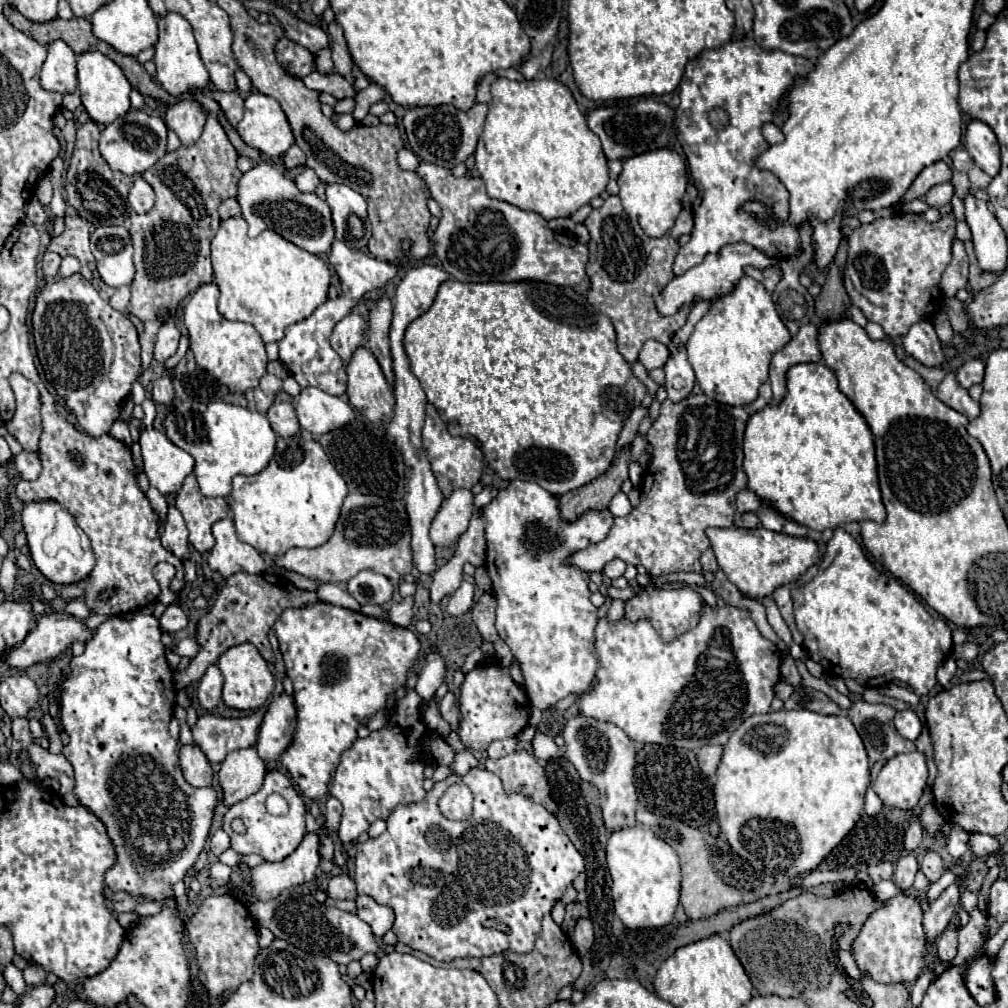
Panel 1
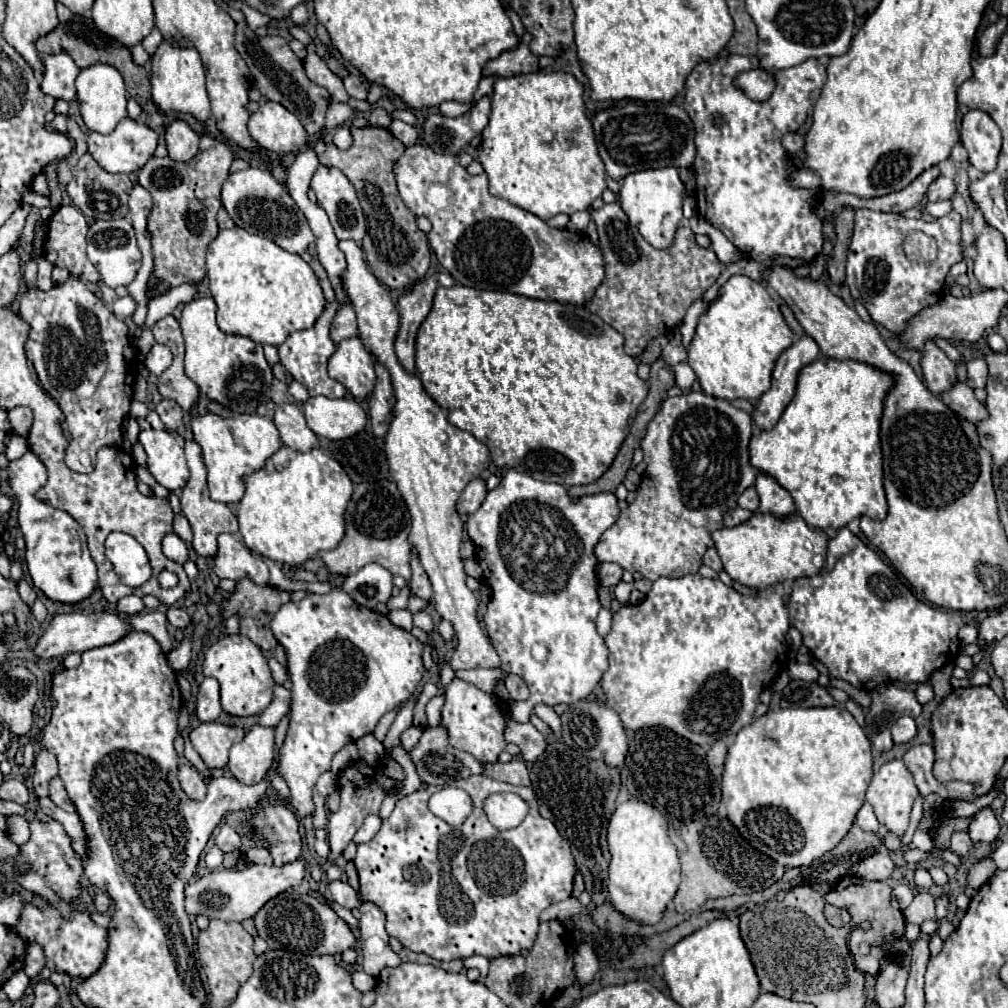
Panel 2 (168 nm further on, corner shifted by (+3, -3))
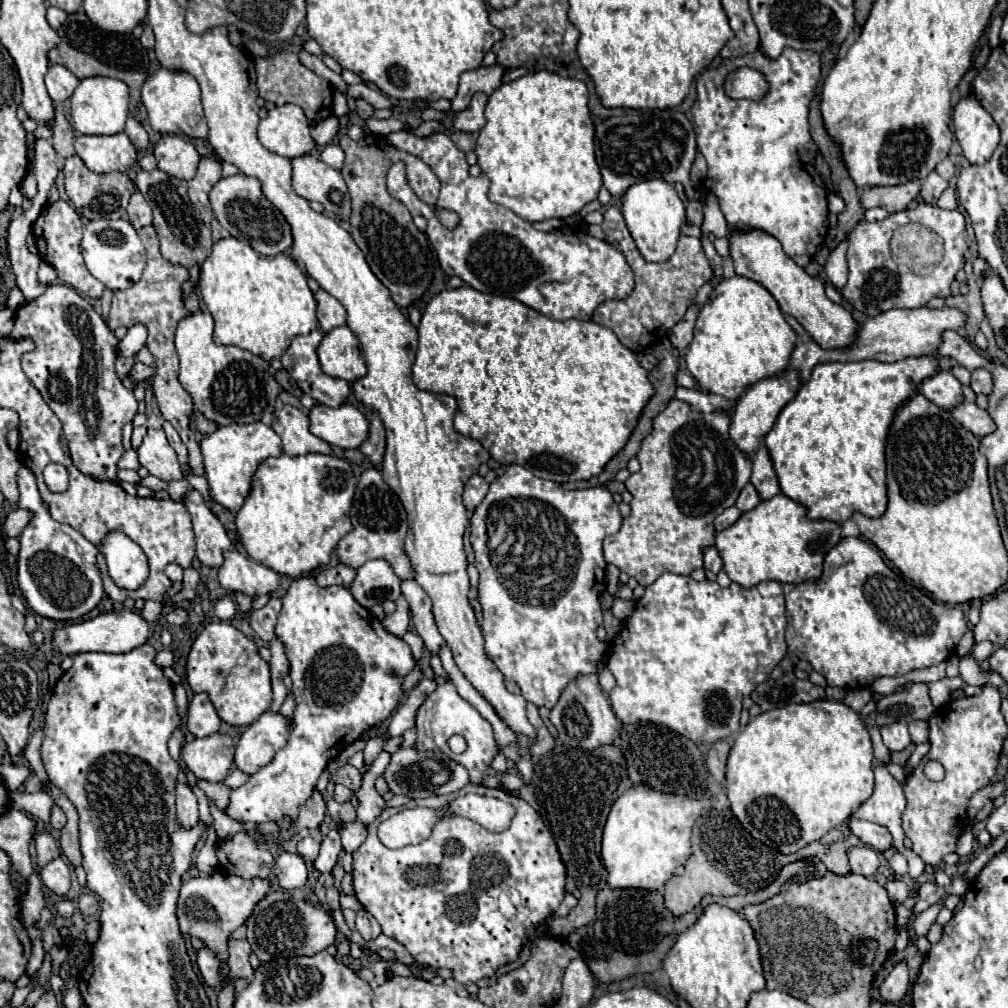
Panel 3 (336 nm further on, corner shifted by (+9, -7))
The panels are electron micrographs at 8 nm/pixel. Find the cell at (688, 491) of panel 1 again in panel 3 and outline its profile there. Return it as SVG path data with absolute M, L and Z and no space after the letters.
M672 399L668 407L654 419L654 431L642 441L638 451L640 471L626 479L626 489L632 493L632 513L622 521L618 533L604 539L606 563L634 577L640 585L652 585L662 573L690 575L702 567L706 547L714 545L714 519L724 509L732 507L740 489L750 481L750 459L738 451L728 435L730 417L720 413L692 411L684 401Z

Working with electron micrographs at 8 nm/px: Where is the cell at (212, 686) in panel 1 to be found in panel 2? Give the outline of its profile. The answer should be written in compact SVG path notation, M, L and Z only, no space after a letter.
M206 677L196 695L196 715L200 721L216 721L222 713L220 707L220 683L214 677Z

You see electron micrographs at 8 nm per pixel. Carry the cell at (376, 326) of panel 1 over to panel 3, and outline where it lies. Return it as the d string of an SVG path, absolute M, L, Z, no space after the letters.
M376 415L370 417L370 437L368 441L362 443L360 451L370 459L372 465L376 467L382 465L384 451L386 451L386 435L384 435L384 425L380 423L380 419L376 419Z

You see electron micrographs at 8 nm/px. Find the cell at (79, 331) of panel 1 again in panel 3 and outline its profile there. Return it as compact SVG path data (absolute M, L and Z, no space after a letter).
M62 283L50 285L44 295L24 303L16 311L10 339L24 337L30 337L36 343L36 349L22 357L22 369L60 419L74 465L88 477L118 481L116 465L124 455L122 427L130 423L138 411L134 393L124 393L124 387L122 393L120 389L112 391L114 395L108 395L112 399L100 399L100 395L112 387L106 385L106 377L112 375L112 367L104 369L102 349L106 345L116 349L118 339L94 307L72 287Z

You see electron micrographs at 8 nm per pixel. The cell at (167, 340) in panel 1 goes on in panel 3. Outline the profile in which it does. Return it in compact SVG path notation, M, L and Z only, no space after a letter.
M136 363L136 365L132 367L132 371L130 371L130 377L136 379L136 381L142 381L142 379L152 377L154 371L156 371L154 367L148 367L148 365L144 365L144 363Z

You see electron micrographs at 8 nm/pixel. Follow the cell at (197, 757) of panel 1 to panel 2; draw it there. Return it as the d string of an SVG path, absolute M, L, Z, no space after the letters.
M184 763L178 767L178 781L190 799L204 799L206 795L204 777L190 763Z

